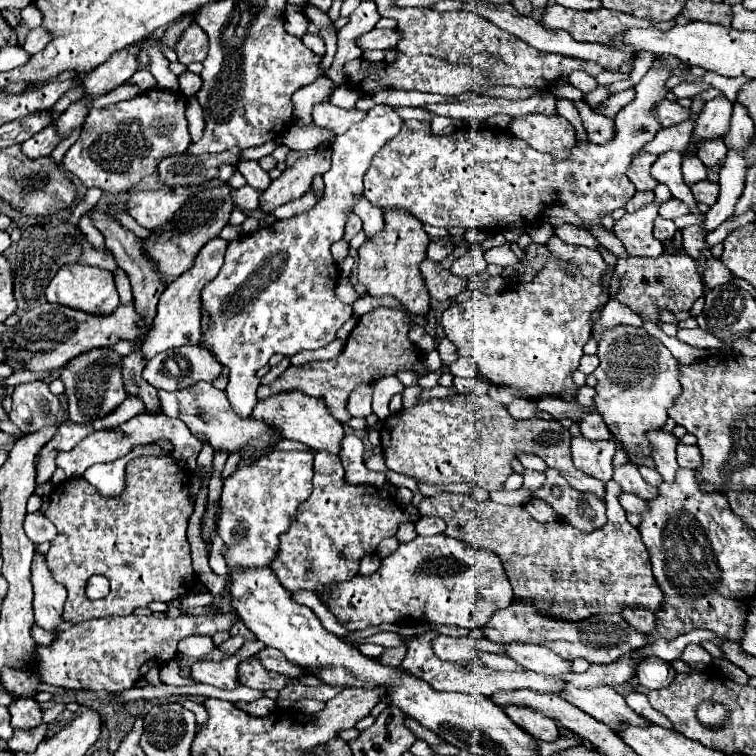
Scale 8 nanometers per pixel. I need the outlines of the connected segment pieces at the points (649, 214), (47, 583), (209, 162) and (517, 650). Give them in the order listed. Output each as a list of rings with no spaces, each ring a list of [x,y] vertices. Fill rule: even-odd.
[[[662,183],[654,189],[654,193],[656,193],[654,203],[638,209],[636,213],[626,213],[614,225],[614,235],[622,241],[628,255],[658,257],[664,251],[662,243],[658,239],[654,239],[654,235],[652,235],[652,225],[654,225],[654,219],[658,217],[658,205],[668,201],[672,197],[672,193]]]
[[[40,551],[34,553],[30,579],[32,579],[32,587],[34,587],[34,599],[32,599],[34,619],[46,631],[56,633],[54,625],[62,623],[62,607],[64,607],[66,591],[64,591],[64,587],[60,587],[60,583],[56,583],[52,579],[46,559]]]
[[[228,149],[216,155],[172,155],[162,159],[158,165],[158,177],[164,187],[196,187],[218,177],[218,167],[222,163],[236,165],[240,159],[240,149]]]
[[[506,643],[502,645],[504,655],[520,663],[528,671],[544,673],[544,675],[568,675],[572,671],[572,661],[560,659],[556,653],[548,651],[540,645],[524,645],[524,643]]]

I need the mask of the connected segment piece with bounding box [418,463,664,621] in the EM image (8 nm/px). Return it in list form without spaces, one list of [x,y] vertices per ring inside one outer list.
[[[634,463],[616,467],[612,479],[605,484],[608,523],[592,533],[582,533],[564,521],[538,523],[524,507],[498,505],[490,499],[476,503],[468,495],[454,493],[424,497],[418,511],[420,515],[444,519],[446,535],[496,553],[504,563],[516,599],[532,599],[534,607],[554,619],[582,621],[596,613],[620,613],[624,607],[658,611],[664,595],[652,575],[648,549],[638,529],[627,521],[618,500],[624,489],[648,501],[656,497],[656,489],[640,477]]]

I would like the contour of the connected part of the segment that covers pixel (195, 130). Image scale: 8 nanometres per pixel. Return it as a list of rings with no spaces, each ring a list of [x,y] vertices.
[[[188,99],[186,104],[186,118],[189,123],[189,133],[192,143],[200,140],[204,133],[204,112],[197,99]]]

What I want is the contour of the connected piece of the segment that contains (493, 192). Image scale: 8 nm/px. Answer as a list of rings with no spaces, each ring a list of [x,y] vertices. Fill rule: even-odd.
[[[656,57],[650,71],[642,77],[642,81],[634,87],[636,97],[616,115],[616,137],[606,145],[576,145],[572,149],[572,155],[562,161],[554,155],[540,153],[532,147],[528,147],[522,139],[516,139],[506,129],[496,127],[468,127],[454,131],[450,135],[434,135],[430,129],[430,123],[410,119],[404,121],[402,131],[386,143],[384,149],[380,149],[372,165],[368,167],[364,175],[364,197],[386,209],[402,207],[414,217],[418,217],[422,223],[434,225],[434,227],[456,227],[462,225],[466,229],[482,229],[486,233],[500,233],[512,225],[524,225],[530,221],[536,221],[542,217],[542,211],[554,203],[560,203],[574,211],[584,225],[600,225],[602,215],[612,213],[618,207],[624,207],[628,199],[636,193],[634,185],[626,177],[626,169],[632,163],[632,155],[638,153],[648,141],[654,139],[654,135],[662,129],[660,119],[652,115],[654,103],[660,103],[660,99],[666,99],[668,87],[666,81],[672,75],[672,67],[676,67],[680,59]]]

